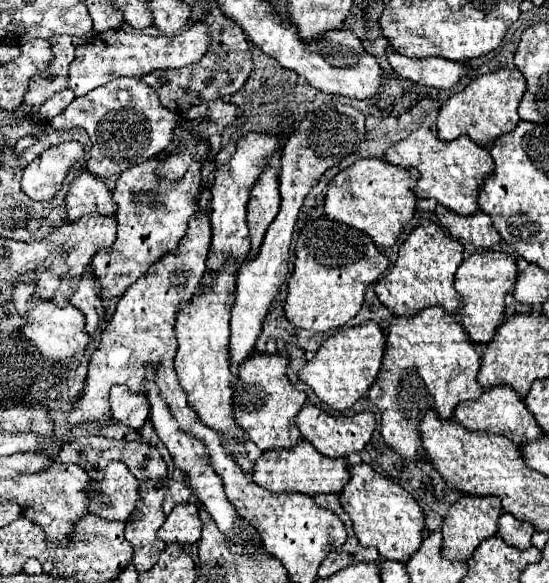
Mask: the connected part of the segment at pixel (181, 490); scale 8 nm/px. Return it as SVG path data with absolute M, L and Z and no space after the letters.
M172 479L170 485L168 485L168 491L164 495L164 513L168 515L174 505L186 503L186 501L194 501L194 497L190 495L190 489L182 481L174 481Z

